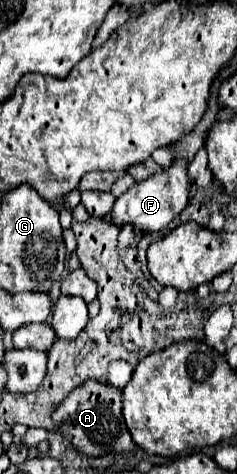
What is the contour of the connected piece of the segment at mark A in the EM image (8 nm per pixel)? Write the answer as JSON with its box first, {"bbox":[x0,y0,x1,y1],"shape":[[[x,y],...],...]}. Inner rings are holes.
{"bbox":[53,382,135,456],"shape":[[[85,382],[69,394],[61,406],[53,412],[55,426],[73,446],[91,456],[105,456],[111,452],[131,452],[135,448],[133,438],[127,434],[127,426],[121,414],[121,390],[101,382]]]}

